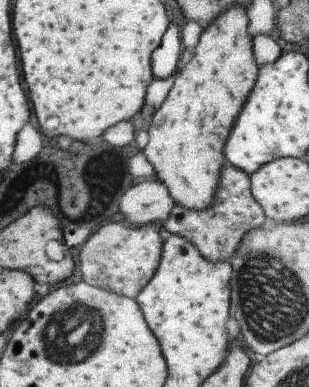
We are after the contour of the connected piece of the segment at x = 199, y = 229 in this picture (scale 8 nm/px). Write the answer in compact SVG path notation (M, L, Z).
M223 167L221 184L213 206L209 210L197 212L175 203L171 218L164 222L164 228L171 234L185 237L211 262L228 262L239 251L244 236L252 230L270 227L263 205L254 197L251 175L238 167Z

